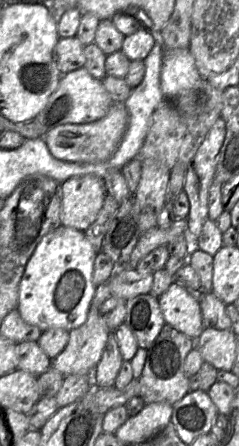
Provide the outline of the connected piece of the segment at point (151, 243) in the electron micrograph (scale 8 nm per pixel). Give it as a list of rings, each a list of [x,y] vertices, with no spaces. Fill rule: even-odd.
[[[177,220],[168,229],[162,229],[159,226],[154,227],[139,238],[135,248],[133,249],[126,268],[136,268],[139,262],[155,248],[168,245],[180,236],[183,236],[188,228],[187,220]]]

